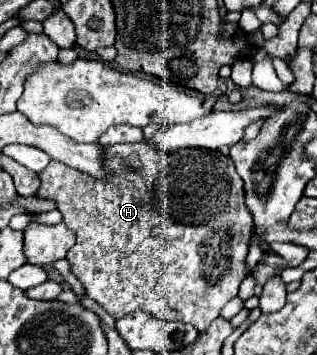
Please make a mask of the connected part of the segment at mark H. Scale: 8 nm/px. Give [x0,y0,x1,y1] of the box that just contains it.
[35,140,253,332]

